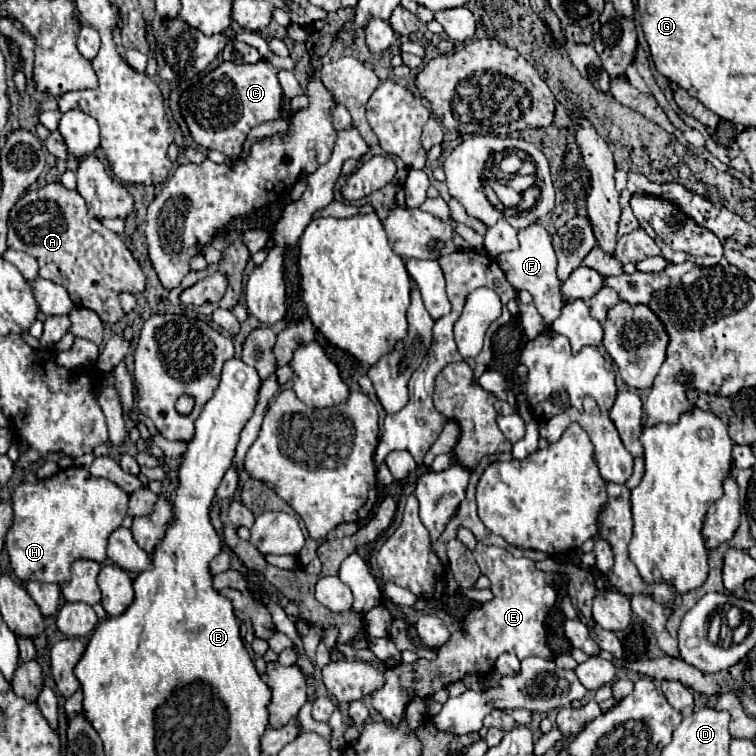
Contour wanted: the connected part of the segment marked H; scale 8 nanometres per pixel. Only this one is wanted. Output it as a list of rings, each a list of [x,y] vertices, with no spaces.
[[[84,467],[60,469],[60,473],[36,483],[20,483],[12,495],[14,521],[6,535],[10,565],[22,581],[62,585],[68,581],[68,563],[74,559],[106,559],[108,535],[120,527],[128,511],[128,493],[116,483],[96,479]]]

